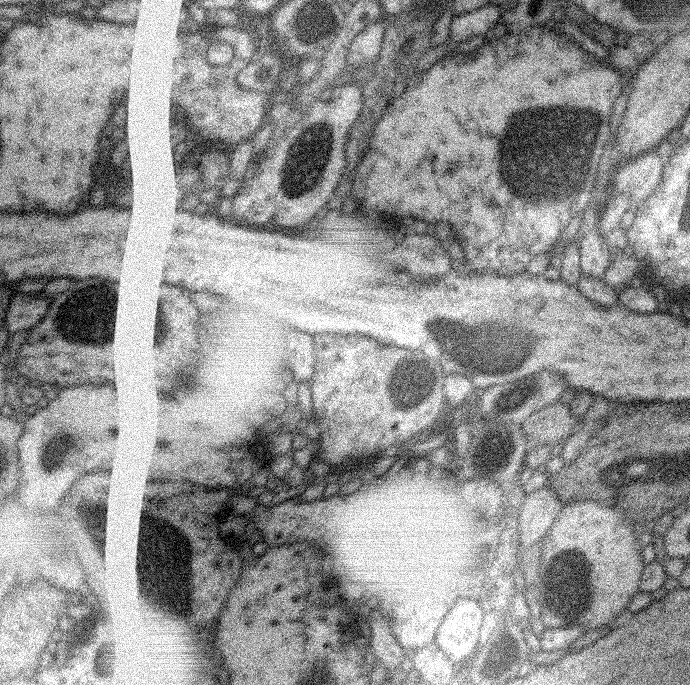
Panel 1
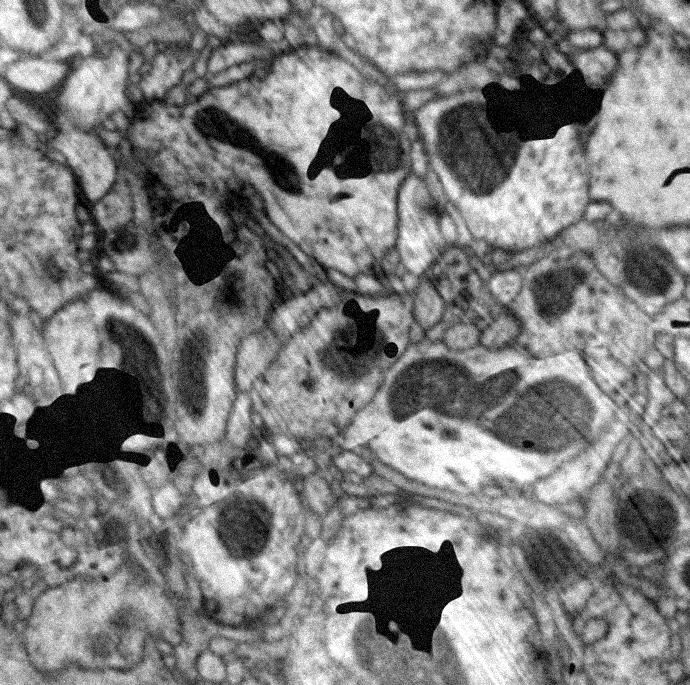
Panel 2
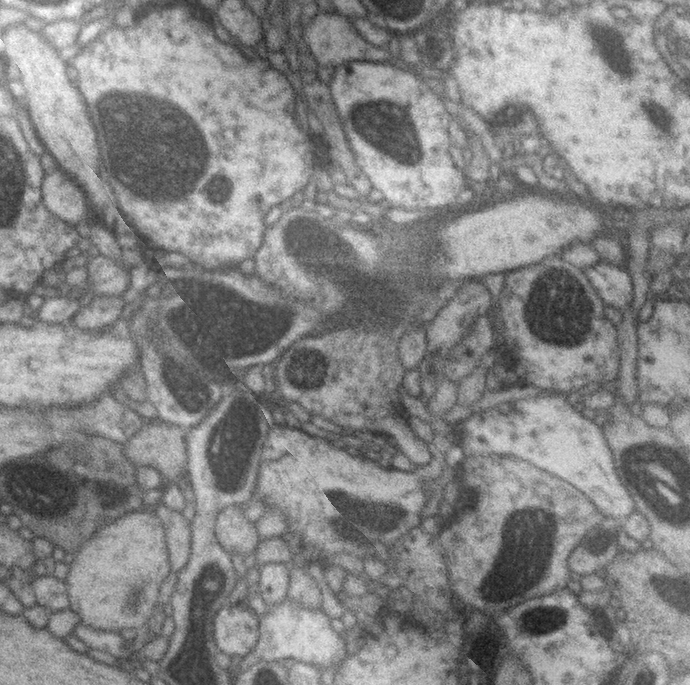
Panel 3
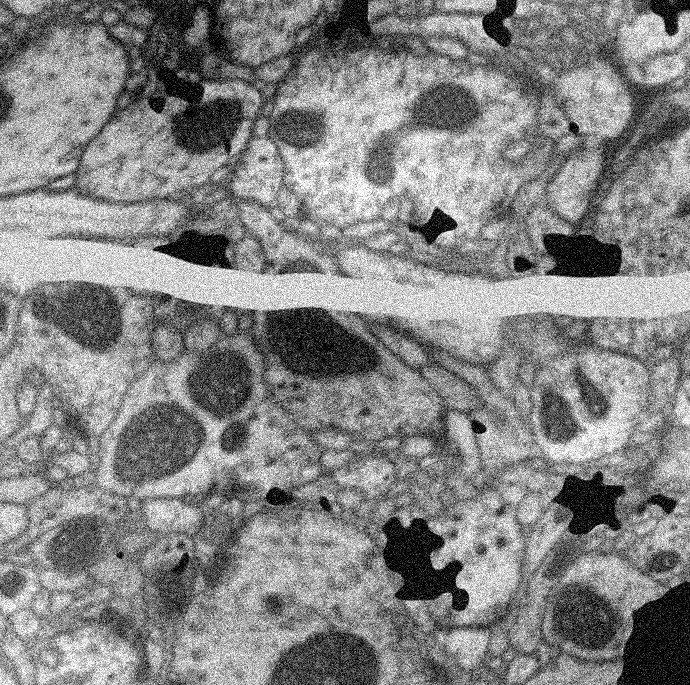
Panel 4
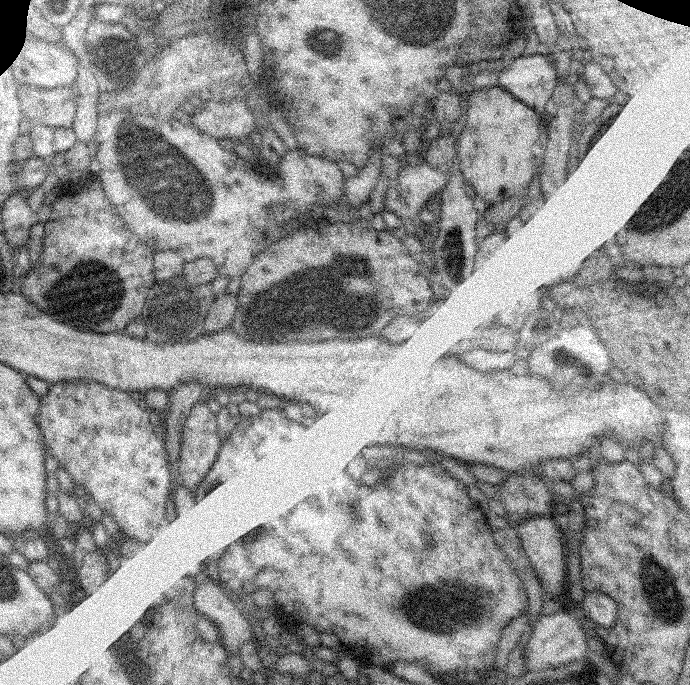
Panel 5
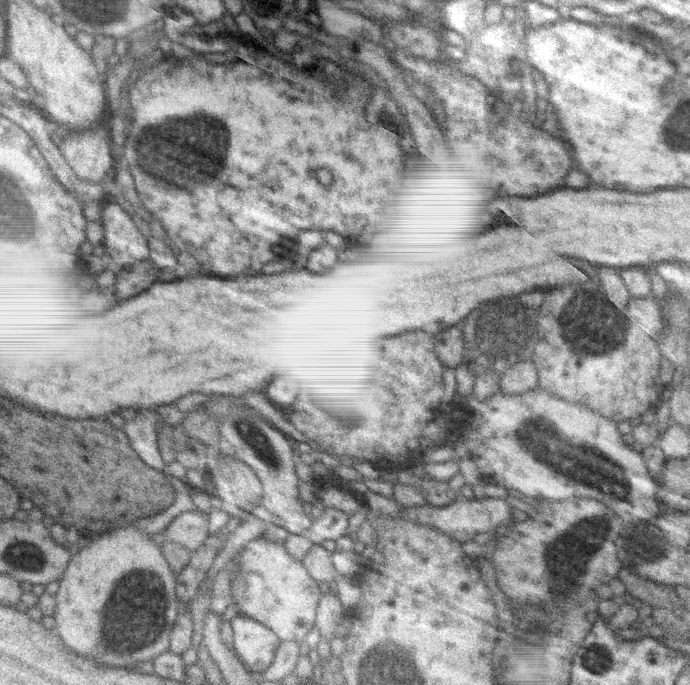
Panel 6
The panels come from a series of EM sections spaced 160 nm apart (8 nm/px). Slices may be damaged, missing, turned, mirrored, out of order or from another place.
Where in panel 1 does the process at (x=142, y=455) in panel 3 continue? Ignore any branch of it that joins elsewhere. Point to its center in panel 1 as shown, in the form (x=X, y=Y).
(x=552, y=425)

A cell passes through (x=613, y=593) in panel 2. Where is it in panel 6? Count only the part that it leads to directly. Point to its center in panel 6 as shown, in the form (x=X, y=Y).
(x=613, y=681)

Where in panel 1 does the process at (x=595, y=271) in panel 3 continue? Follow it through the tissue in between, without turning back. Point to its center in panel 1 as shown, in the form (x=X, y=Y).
(x=27, y=310)

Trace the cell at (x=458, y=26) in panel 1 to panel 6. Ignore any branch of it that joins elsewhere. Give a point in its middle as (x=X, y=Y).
(x=207, y=8)

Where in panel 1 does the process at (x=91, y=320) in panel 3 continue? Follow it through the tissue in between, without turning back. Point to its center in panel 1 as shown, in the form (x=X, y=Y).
(x=603, y=295)

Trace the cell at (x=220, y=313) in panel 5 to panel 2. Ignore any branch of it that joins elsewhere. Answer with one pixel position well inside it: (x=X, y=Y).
(x=428, y=309)

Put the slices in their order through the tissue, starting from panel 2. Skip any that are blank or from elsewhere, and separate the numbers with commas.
2, 4, 5, 6, 1, 3

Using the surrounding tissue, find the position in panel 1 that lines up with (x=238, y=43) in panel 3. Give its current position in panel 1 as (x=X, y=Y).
(x=458, y=54)

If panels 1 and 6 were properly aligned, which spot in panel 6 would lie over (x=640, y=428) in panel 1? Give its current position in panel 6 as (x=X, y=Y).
(x=92, y=445)

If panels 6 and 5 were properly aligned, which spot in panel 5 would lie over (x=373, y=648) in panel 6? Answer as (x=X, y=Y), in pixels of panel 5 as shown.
(x=419, y=34)

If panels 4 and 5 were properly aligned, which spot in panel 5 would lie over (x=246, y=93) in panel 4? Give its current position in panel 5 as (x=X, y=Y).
(x=154, y=528)

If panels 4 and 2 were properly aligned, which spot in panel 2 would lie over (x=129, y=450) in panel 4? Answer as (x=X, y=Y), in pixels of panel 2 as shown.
(x=589, y=424)

